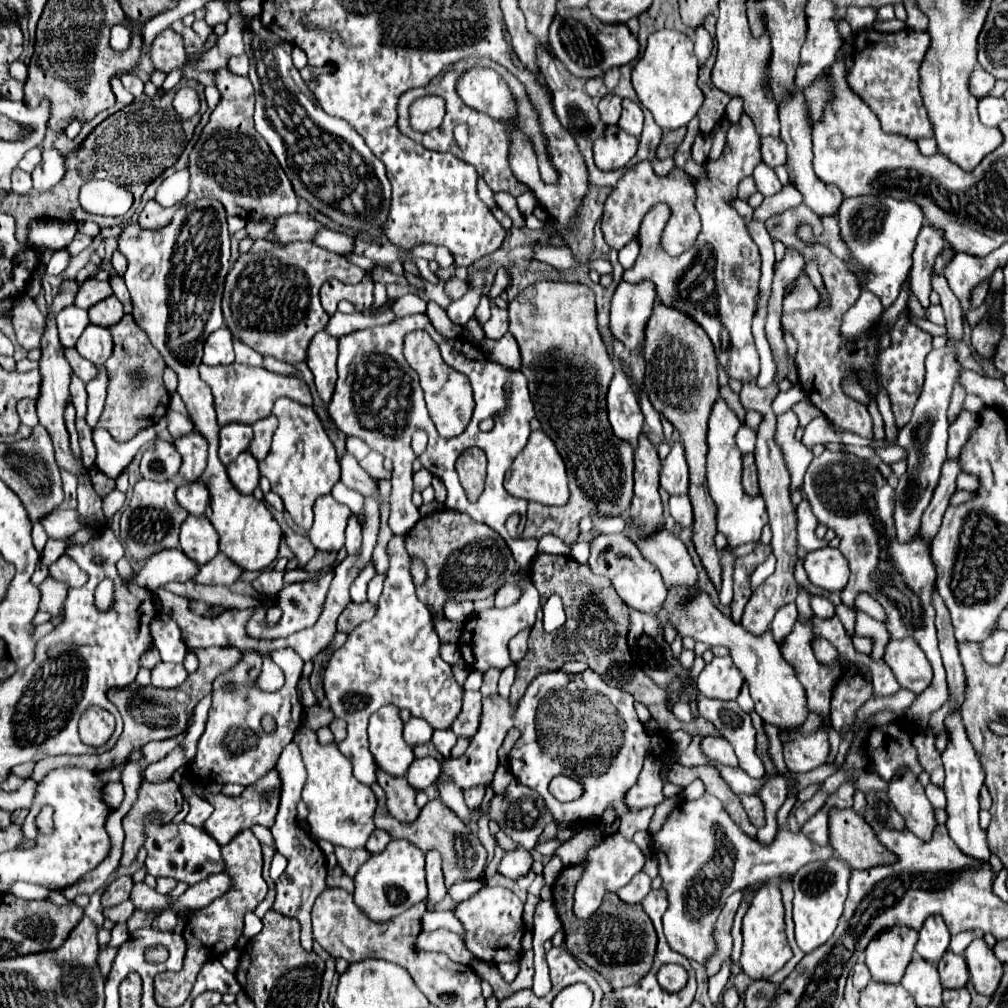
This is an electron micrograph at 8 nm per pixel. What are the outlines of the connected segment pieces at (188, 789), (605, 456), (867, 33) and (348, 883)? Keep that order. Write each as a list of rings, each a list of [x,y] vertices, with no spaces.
[[[182,784],[180,786],[180,791],[181,790],[183,797],[190,805],[190,811],[184,821],[204,830],[204,822],[213,812],[212,805],[200,799],[195,794],[192,784]]]
[[[550,280],[534,282],[526,290],[520,290],[518,296],[510,302],[508,316],[510,316],[510,332],[520,346],[520,354],[522,354],[520,370],[528,378],[528,388],[534,400],[536,418],[540,420],[542,430],[556,444],[560,456],[566,462],[570,492],[572,492],[568,504],[560,508],[542,508],[542,504],[530,502],[524,536],[538,540],[544,534],[554,534],[566,544],[574,544],[578,538],[580,518],[590,516],[592,510],[598,510],[600,514],[620,516],[630,508],[632,486],[634,486],[632,480],[634,450],[630,444],[618,440],[610,432],[610,424],[606,420],[606,392],[612,380],[614,364],[598,332],[594,292],[588,286],[576,282],[550,282]]]
[[[862,30],[856,34],[854,68],[850,70],[850,88],[874,110],[884,132],[904,134],[910,140],[932,138],[930,120],[920,96],[920,64],[930,48],[928,32],[902,30],[884,34],[878,30]]]
[[[336,866],[332,872],[328,872],[328,880],[326,880],[328,888],[344,888],[346,892],[354,892],[354,882],[352,878],[348,878],[340,866]]]

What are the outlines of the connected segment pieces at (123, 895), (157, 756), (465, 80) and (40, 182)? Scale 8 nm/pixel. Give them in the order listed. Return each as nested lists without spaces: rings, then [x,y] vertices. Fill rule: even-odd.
[[[120,876],[120,878],[112,878],[110,886],[104,890],[102,896],[106,896],[106,906],[116,906],[124,900],[130,898],[130,890],[132,890],[132,878],[130,876]]]
[[[186,732],[180,734],[180,736],[174,736],[174,738],[162,740],[162,742],[150,742],[150,744],[146,744],[146,746],[142,748],[142,756],[144,756],[146,764],[158,762],[158,760],[162,760],[164,756],[168,756],[168,754],[182,742],[184,736],[186,736]]]
[[[474,66],[466,70],[456,82],[456,92],[466,106],[492,118],[508,120],[516,116],[510,88],[506,88],[506,82],[492,68]]]
[[[54,148],[44,150],[42,162],[32,172],[34,190],[48,190],[48,188],[56,186],[58,180],[62,180],[64,172],[66,172],[64,170],[64,156]]]

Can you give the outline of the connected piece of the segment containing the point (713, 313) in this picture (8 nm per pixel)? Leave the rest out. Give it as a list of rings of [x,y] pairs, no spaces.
[[[742,116],[738,124],[728,130],[728,142],[722,156],[716,162],[706,162],[708,180],[694,180],[696,188],[696,210],[702,216],[702,230],[696,244],[680,254],[666,256],[658,252],[658,236],[666,226],[668,208],[656,204],[654,210],[642,220],[640,256],[630,270],[624,270],[622,280],[638,284],[650,280],[656,286],[656,298],[664,306],[676,308],[704,328],[714,344],[716,358],[724,366],[730,378],[742,382],[758,376],[758,352],[752,338],[752,318],[758,296],[760,280],[760,252],[752,240],[744,218],[728,204],[736,198],[736,188],[742,178],[752,176],[756,164],[760,164],[760,138],[754,132],[748,116]]]

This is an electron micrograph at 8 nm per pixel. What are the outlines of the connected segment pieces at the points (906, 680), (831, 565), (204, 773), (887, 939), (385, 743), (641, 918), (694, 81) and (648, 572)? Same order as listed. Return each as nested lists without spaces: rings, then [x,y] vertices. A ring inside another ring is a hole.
[[[890,640],[884,652],[884,662],[894,672],[898,684],[914,694],[924,692],[932,680],[932,668],[916,640]]]
[[[820,548],[806,552],[804,568],[810,582],[828,592],[842,592],[848,582],[848,562],[838,548]]]
[[[286,648],[272,652],[270,656],[280,666],[280,670],[284,672],[284,678],[286,678],[284,686],[278,692],[264,692],[256,686],[256,680],[262,670],[262,656],[258,656],[256,652],[244,654],[240,664],[236,664],[230,672],[222,674],[214,682],[212,708],[208,712],[204,734],[198,740],[196,756],[190,762],[190,776],[194,780],[210,782],[210,778],[216,776],[212,780],[218,784],[232,782],[232,784],[250,786],[250,784],[254,784],[254,780],[262,778],[278,762],[282,748],[294,738],[296,728],[302,722],[302,704],[298,700],[296,684],[300,680],[304,662],[298,660],[298,656],[294,656],[294,652],[290,652]],[[226,684],[234,684],[234,688],[224,690]],[[264,714],[272,714],[276,718],[278,728],[274,734],[266,734],[262,730],[260,718]],[[246,744],[248,744],[248,750],[242,750]]]
[[[894,926],[880,932],[866,948],[866,966],[874,982],[898,984],[912,960],[918,932],[906,926]]]
[[[384,706],[370,716],[368,726],[370,752],[384,772],[390,776],[404,776],[414,760],[412,748],[402,738],[402,720],[398,708]]]
[[[566,866],[558,880],[554,882],[554,902],[558,908],[558,916],[562,920],[562,928],[566,934],[566,948],[574,958],[580,958],[586,966],[600,972],[614,990],[636,984],[646,976],[652,968],[656,954],[656,932],[652,920],[646,916],[640,904],[626,904],[616,894],[606,896],[602,908],[590,918],[580,922],[574,912],[574,886],[580,878],[580,866]]]
[[[658,30],[648,38],[644,56],[632,72],[632,84],[640,102],[652,112],[656,124],[664,130],[686,126],[702,106],[702,90],[698,88],[698,60],[694,56],[694,40],[678,30]]]
[[[598,534],[590,540],[590,560],[588,566],[594,574],[606,576],[618,596],[630,606],[638,608],[640,612],[654,612],[658,614],[662,610],[662,604],[666,600],[666,586],[662,582],[662,576],[654,564],[650,564],[646,558],[640,556],[638,548],[626,540],[622,534]]]

